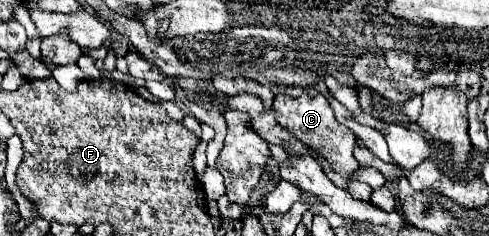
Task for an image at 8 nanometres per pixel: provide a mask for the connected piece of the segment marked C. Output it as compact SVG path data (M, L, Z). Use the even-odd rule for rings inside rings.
M319 93L315 97L309 97L309 95L301 95L301 97L277 95L273 101L273 107L279 113L279 123L283 123L287 129L291 129L297 135L297 139L301 139L305 145L309 145L317 153L317 157L325 157L329 161L329 167L327 167L327 161L321 165L323 165L323 171L331 177L331 181L337 187L347 189L349 175L359 167L359 161L353 155L355 135L349 127L341 125L335 119L329 101Z

